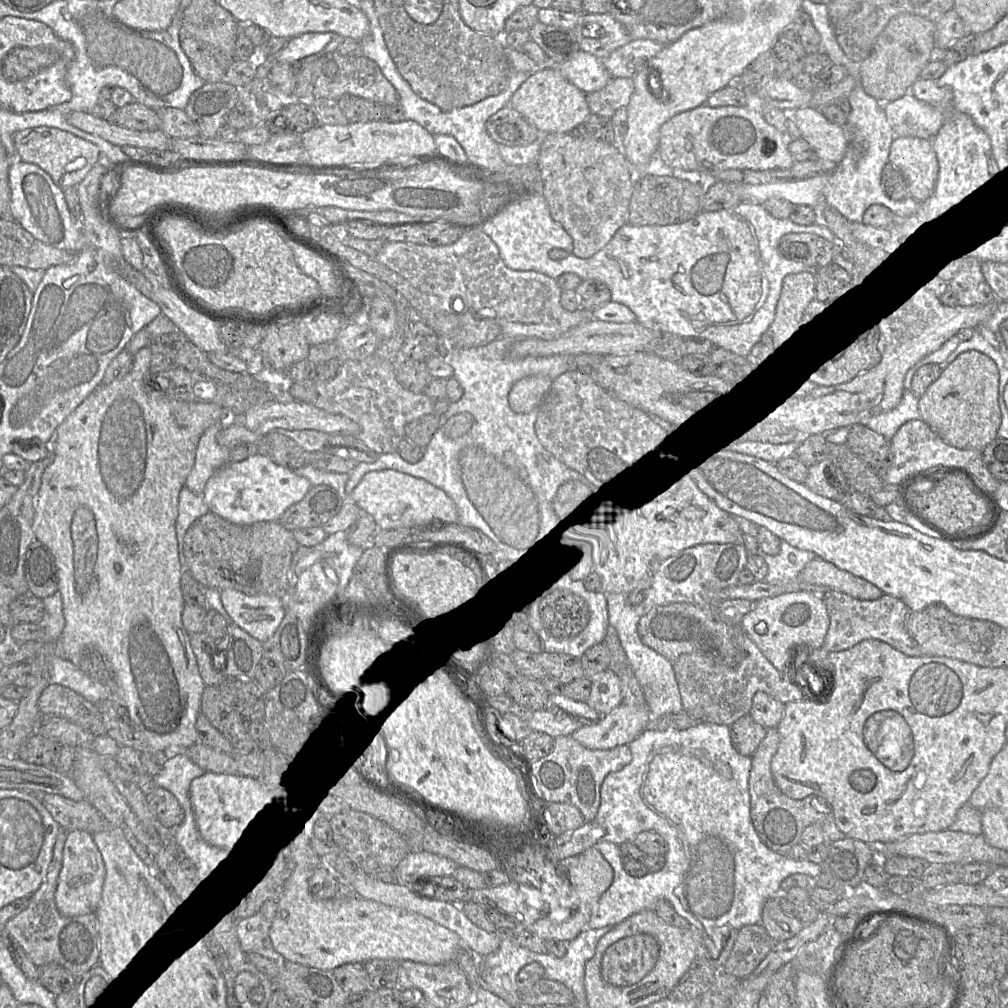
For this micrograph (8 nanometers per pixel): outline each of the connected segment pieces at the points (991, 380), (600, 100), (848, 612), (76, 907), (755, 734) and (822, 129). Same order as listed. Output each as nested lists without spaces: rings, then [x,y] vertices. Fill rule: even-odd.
[[[967,350],[960,353],[919,397],[921,419],[943,440],[960,449],[982,451],[997,436],[1001,424],[999,370],[987,355]]]
[[[612,78],[601,90],[587,94],[586,100],[592,114],[611,118],[616,110],[628,106],[633,91],[632,78]]]
[[[824,590],[820,595],[829,617],[829,627],[822,645],[827,652],[847,650],[863,640],[872,639],[885,642],[910,657],[924,656],[924,651],[907,631],[906,619],[910,610],[903,601],[886,594],[875,600],[858,600],[834,590]]]
[[[68,831],[55,892],[58,911],[67,917],[95,912],[101,899],[105,873],[103,857],[92,835],[86,831]]]
[[[748,714],[736,720],[730,728],[733,747],[742,755],[752,757],[767,729],[756,723]]]
[[[800,108],[789,113],[801,132],[801,138],[812,147],[815,160],[831,161],[838,165],[845,157],[847,132],[845,128],[830,123],[820,110]]]

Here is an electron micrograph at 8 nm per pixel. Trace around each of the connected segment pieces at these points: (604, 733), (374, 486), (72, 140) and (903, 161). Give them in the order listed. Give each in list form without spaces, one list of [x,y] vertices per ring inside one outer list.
[[[621,703],[594,725],[581,725],[571,736],[592,750],[611,749],[629,744],[650,726],[652,719],[645,705],[629,706]]]
[[[392,469],[365,474],[349,500],[372,515],[378,529],[430,527],[458,522],[457,506],[445,491],[424,479]]]
[[[45,126],[27,128],[13,133],[12,139],[17,159],[36,164],[62,189],[77,187],[102,159],[102,154],[95,144],[58,128]]]
[[[895,138],[890,148],[889,162],[906,178],[913,199],[923,203],[932,195],[939,164],[930,139]]]

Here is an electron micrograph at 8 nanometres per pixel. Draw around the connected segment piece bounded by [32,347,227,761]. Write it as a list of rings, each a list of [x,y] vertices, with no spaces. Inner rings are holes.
[[[150,347],[141,348],[133,356],[132,368],[125,377],[110,384],[101,384],[57,428],[50,444],[53,459],[43,472],[41,486],[36,496],[32,527],[35,540],[50,549],[58,571],[58,591],[62,596],[65,627],[59,639],[53,642],[54,655],[70,660],[78,666],[80,657],[86,649],[94,648],[101,652],[113,673],[113,693],[108,699],[115,700],[125,708],[132,723],[143,733],[152,747],[151,753],[161,756],[164,761],[166,758],[185,754],[188,748],[198,743],[196,722],[201,714],[201,698],[206,687],[191,647],[190,635],[182,623],[185,606],[181,588],[183,568],[176,535],[179,494],[194,466],[201,436],[211,425],[220,422],[227,412],[215,403],[178,401],[155,390],[150,385],[151,357]]]

